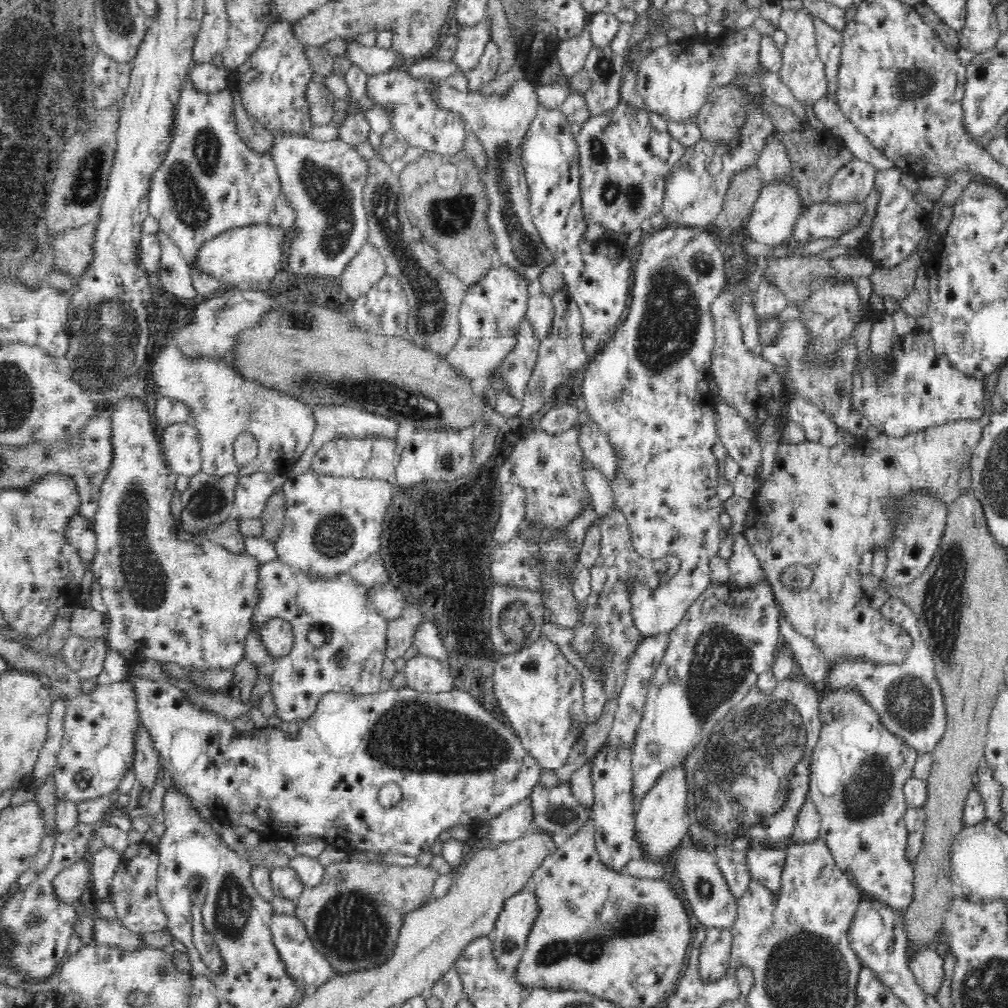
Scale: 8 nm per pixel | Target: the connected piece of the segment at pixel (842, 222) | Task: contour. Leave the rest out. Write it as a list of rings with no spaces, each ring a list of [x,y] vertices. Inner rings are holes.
[[[822,202],[804,206],[796,223],[796,232],[790,241],[807,244],[812,239],[836,238],[844,234],[843,229],[848,229],[851,224],[855,227],[863,213],[863,206],[858,207],[858,205],[842,207]]]

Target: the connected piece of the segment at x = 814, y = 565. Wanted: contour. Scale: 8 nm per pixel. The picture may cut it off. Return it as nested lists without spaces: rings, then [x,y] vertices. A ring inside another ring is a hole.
[[[958,417],[943,421],[942,425],[922,429],[919,432],[904,437],[890,438],[880,435],[874,440],[861,440],[859,443],[848,446],[847,449],[840,442],[835,442],[834,445],[824,445],[817,441],[808,440],[806,442],[798,442],[798,444],[781,443],[778,446],[773,461],[773,468],[769,476],[763,478],[760,488],[758,488],[755,497],[751,500],[750,510],[746,512],[742,536],[746,539],[746,542],[750,545],[750,550],[760,562],[762,571],[765,573],[767,579],[766,582],[768,582],[770,590],[779,603],[779,606],[783,609],[786,618],[794,625],[795,630],[811,638],[813,642],[819,645],[829,662],[834,661],[834,658],[839,653],[865,653],[865,656],[870,656],[873,660],[880,660],[884,664],[900,663],[906,658],[906,655],[912,648],[913,638],[904,627],[893,625],[884,619],[880,619],[880,613],[868,605],[867,594],[860,587],[862,576],[860,574],[860,562],[862,554],[874,549],[876,546],[877,548],[882,548],[887,554],[887,548],[891,547],[898,530],[902,527],[909,526],[913,522],[913,516],[916,515],[920,500],[933,500],[934,504],[942,504],[945,507],[955,502],[961,493],[958,487],[959,475],[969,466],[972,454],[978,442],[981,440],[982,434],[983,428],[980,426],[978,418]],[[797,564],[804,565],[814,575],[814,579],[809,588],[804,588],[800,591],[797,589],[788,589],[779,581],[779,577],[785,568]]]

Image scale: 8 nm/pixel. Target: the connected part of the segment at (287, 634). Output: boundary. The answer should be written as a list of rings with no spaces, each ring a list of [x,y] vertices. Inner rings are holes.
[[[270,616],[262,622],[256,622],[256,628],[251,628],[251,631],[256,633],[256,639],[260,643],[260,647],[264,649],[266,655],[272,657],[272,659],[279,659],[285,657],[288,653],[292,652],[295,636],[293,633],[292,623],[281,616]]]

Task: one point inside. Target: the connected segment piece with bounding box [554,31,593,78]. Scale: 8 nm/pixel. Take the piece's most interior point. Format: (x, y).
(571, 56)

